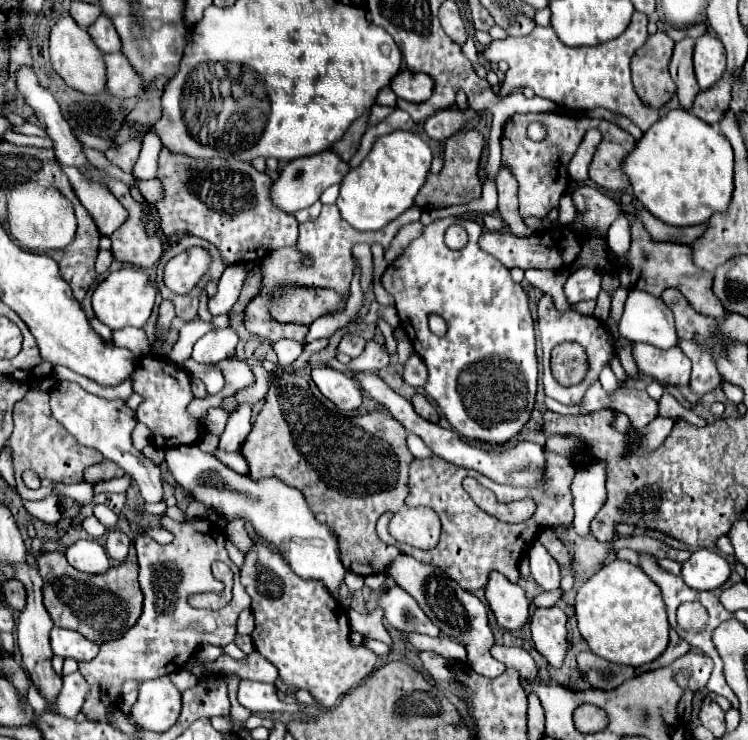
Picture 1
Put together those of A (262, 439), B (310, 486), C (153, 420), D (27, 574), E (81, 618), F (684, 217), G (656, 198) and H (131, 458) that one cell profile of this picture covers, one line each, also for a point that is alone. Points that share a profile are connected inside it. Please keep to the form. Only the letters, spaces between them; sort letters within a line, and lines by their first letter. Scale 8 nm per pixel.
A B
C
D
E
F G
H

